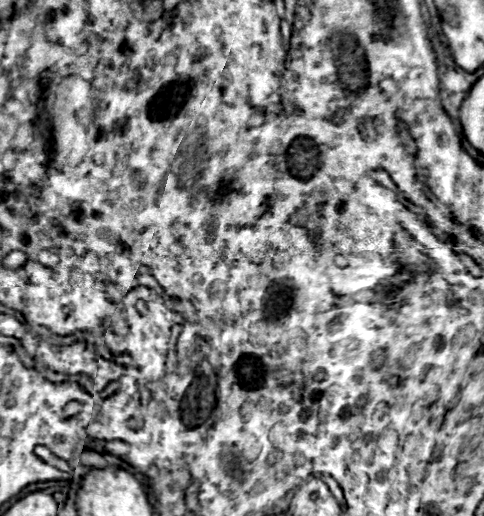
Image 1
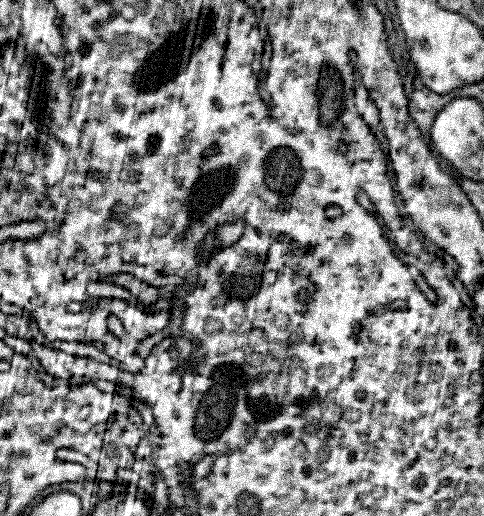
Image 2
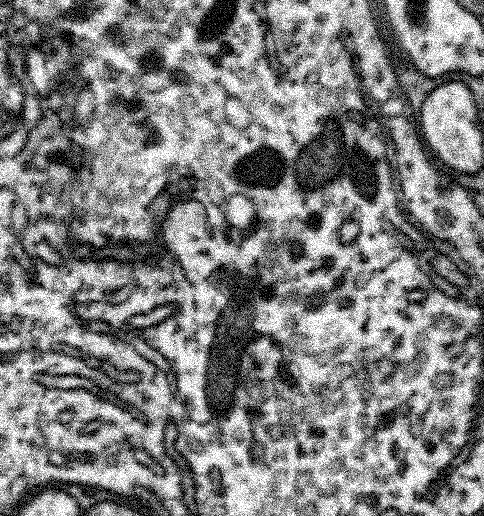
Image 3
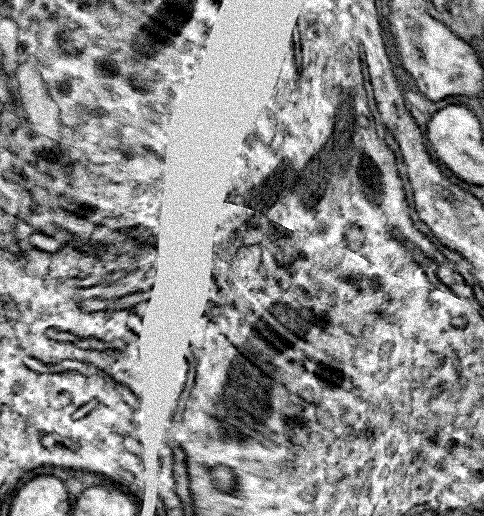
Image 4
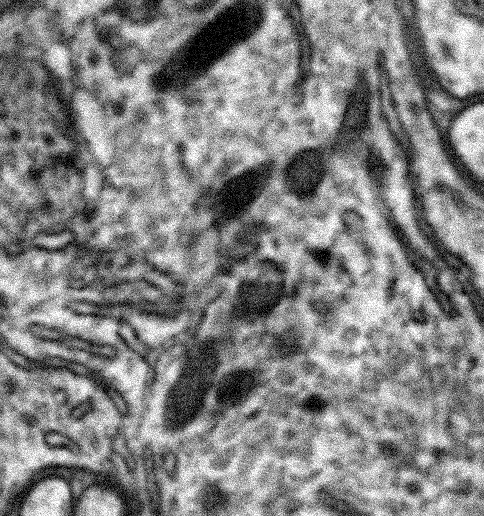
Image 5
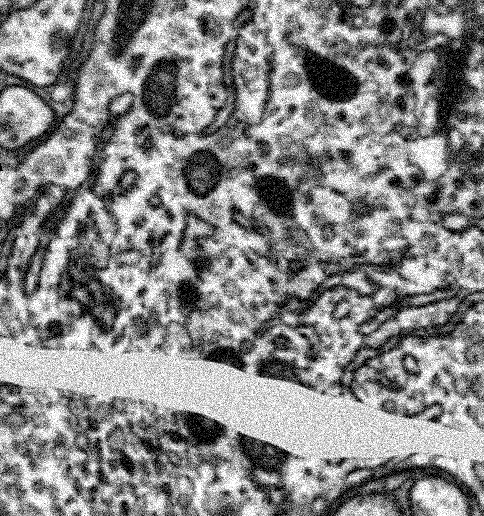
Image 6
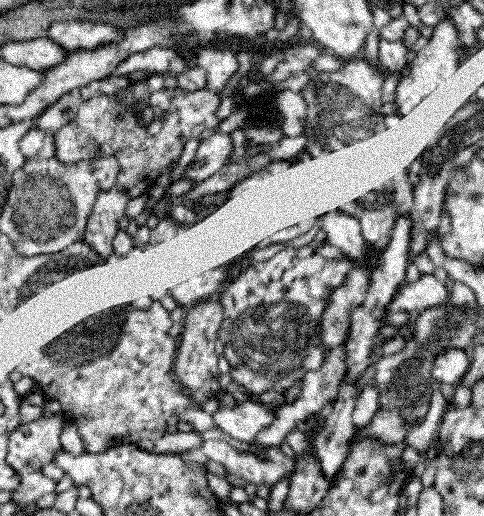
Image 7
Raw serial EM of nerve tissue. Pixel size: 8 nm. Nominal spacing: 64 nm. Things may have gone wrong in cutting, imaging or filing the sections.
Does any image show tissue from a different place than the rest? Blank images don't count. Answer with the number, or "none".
7

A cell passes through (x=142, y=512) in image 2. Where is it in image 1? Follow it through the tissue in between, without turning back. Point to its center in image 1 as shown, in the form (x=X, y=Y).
(x=113, y=503)

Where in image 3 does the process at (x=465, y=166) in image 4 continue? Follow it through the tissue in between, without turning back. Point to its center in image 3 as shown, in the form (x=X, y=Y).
(x=447, y=117)

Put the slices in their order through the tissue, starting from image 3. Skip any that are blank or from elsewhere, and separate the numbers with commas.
3, 4, 5, 2, 6, 1

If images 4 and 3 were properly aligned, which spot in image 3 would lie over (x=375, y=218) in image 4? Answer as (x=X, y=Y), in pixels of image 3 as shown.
(x=366, y=211)

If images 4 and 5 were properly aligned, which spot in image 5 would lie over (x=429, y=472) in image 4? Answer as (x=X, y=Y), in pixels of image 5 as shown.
(x=411, y=475)

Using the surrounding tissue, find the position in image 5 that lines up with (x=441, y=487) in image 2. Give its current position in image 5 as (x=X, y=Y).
(x=440, y=497)

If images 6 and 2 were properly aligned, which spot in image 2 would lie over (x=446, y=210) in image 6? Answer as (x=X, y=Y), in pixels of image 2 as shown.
(x=37, y=219)

